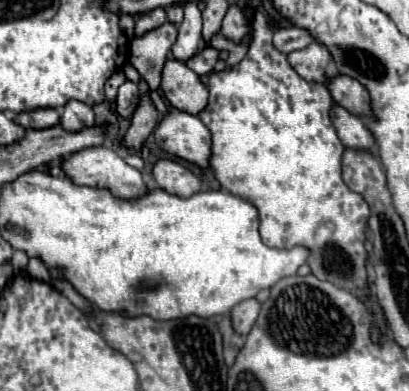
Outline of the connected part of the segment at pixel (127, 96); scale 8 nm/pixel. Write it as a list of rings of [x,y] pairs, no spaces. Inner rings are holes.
[[[126,81],[120,89],[118,89],[118,97],[116,97],[116,113],[122,119],[130,119],[134,115],[134,109],[138,105],[138,85],[132,81]]]

